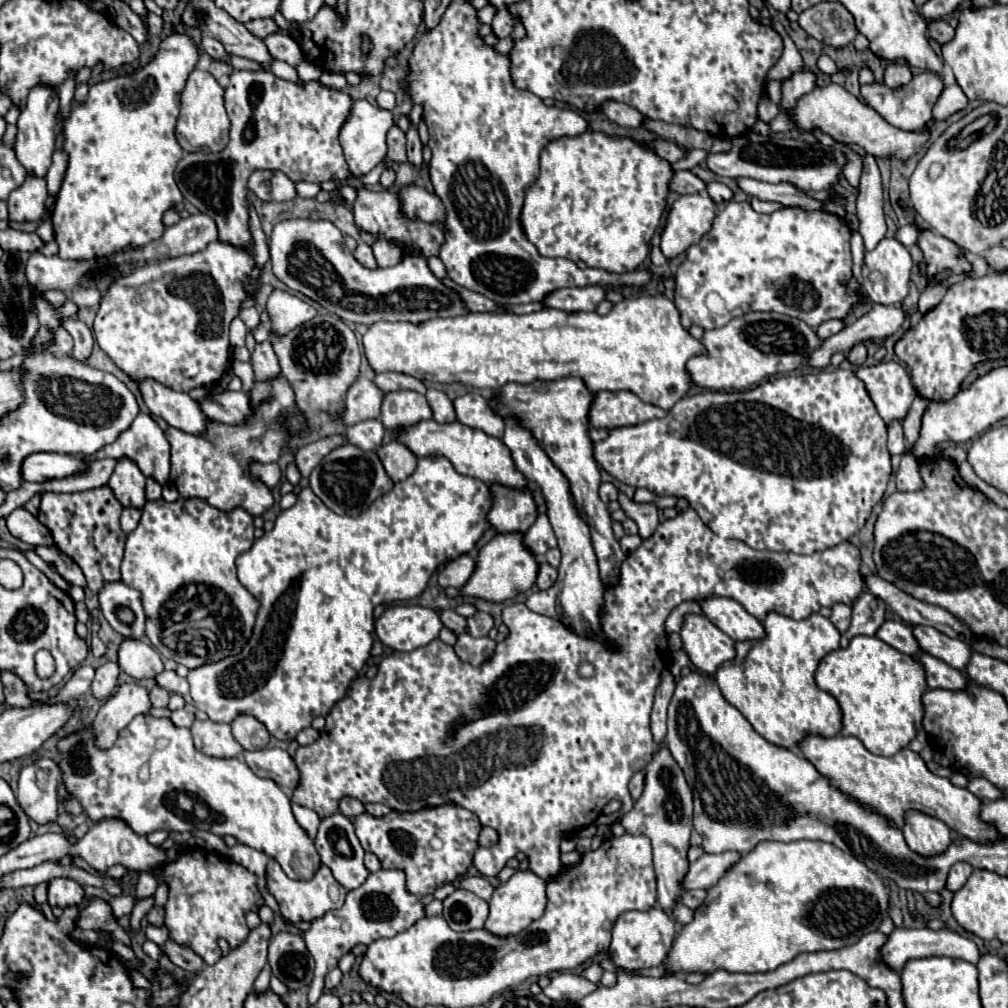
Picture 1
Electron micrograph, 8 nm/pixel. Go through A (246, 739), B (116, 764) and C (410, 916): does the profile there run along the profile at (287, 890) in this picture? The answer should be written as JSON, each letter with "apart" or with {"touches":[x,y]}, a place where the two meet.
{"A":"apart","B":{"touches":[288,875]},"C":{"touches":[330,910]}}

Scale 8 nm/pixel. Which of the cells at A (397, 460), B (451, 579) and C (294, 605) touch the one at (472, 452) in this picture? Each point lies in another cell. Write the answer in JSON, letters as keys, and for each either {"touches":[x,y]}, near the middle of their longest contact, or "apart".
{"A":{"touches":[407,447]},"B":"apart","C":{"touches":[454,468]}}

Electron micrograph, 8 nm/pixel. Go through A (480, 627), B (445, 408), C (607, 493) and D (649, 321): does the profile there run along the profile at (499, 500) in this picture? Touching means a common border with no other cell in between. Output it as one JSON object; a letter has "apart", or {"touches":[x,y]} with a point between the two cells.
{"A":"apart","B":"apart","C":"apart","D":"apart"}

